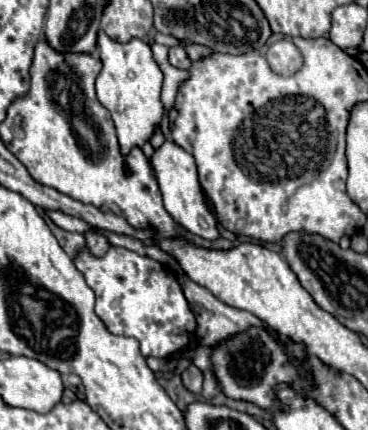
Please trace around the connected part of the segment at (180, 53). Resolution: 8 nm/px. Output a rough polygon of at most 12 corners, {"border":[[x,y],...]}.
{"border":[[183,46],[169,48],[169,62],[173,66],[191,66]]}

